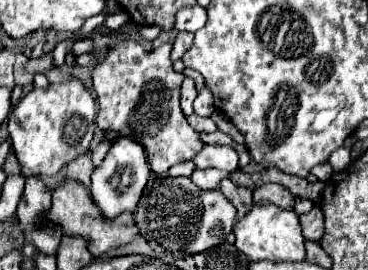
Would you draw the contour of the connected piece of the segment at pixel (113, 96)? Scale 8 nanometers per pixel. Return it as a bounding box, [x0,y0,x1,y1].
[91,39,203,173]

